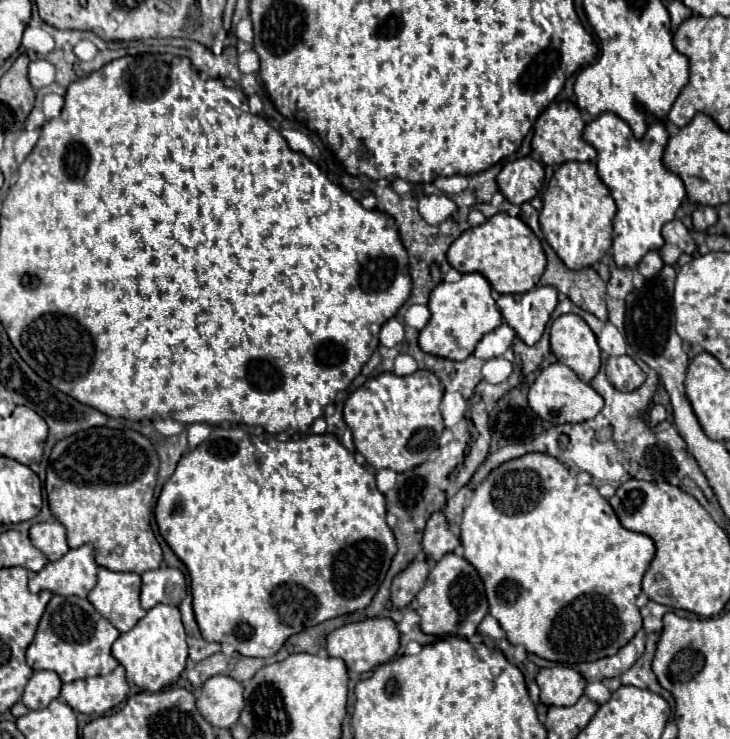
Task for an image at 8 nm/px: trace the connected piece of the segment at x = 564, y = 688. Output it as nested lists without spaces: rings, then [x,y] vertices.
[[[565,665],[545,667],[537,675],[541,703],[545,705],[575,705],[585,691],[585,677]]]

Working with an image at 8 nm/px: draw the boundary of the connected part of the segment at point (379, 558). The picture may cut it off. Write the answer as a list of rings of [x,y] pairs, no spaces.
[[[213,427],[209,439],[193,451],[185,453],[177,463],[177,469],[171,479],[163,485],[155,507],[155,519],[159,525],[159,533],[163,535],[167,545],[189,569],[193,611],[203,639],[229,643],[245,657],[271,657],[283,647],[289,635],[299,633],[305,627],[319,625],[327,619],[367,607],[373,601],[397,553],[393,531],[385,523],[385,495],[377,489],[375,475],[361,467],[355,461],[355,455],[349,453],[333,435],[307,435],[299,441],[277,441],[273,437],[267,437],[257,445],[243,429]]]

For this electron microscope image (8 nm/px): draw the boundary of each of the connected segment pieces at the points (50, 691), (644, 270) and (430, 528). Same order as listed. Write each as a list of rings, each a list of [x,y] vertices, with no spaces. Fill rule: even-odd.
[[[35,671],[25,687],[21,701],[29,709],[45,709],[53,699],[59,697],[61,685],[63,683],[55,671]]]
[[[649,251],[649,253],[641,259],[637,271],[639,271],[645,279],[651,279],[651,277],[655,277],[655,275],[663,269],[663,265],[665,265],[665,263],[663,263],[661,255],[659,255],[657,251]]]
[[[437,511],[429,517],[423,533],[423,553],[429,561],[439,561],[445,553],[453,551],[459,545],[459,537],[453,533],[451,523],[443,511]]]

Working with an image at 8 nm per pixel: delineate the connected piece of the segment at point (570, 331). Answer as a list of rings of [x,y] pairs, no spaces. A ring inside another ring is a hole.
[[[567,313],[553,321],[551,351],[585,383],[589,383],[599,373],[601,351],[595,333],[579,315]]]

